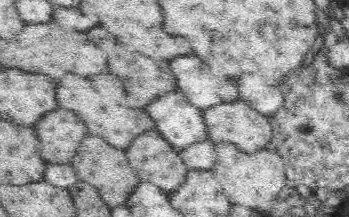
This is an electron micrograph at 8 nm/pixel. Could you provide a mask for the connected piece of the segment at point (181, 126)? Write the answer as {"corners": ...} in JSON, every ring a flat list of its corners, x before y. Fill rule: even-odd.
{"corners":[[166,93,144,109,156,119,156,129,175,150,209,139,203,110,190,104,182,93]]}

